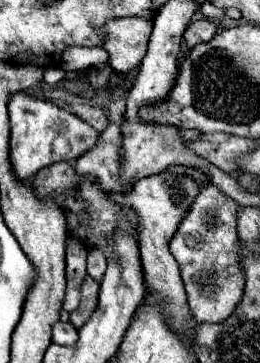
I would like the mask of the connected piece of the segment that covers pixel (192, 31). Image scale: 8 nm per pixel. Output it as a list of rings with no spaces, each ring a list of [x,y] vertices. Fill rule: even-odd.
[[[206,18],[202,20],[196,20],[192,22],[186,32],[184,32],[184,40],[188,44],[188,48],[194,48],[196,44],[202,44],[202,42],[208,42],[214,34],[218,32],[218,26]]]

